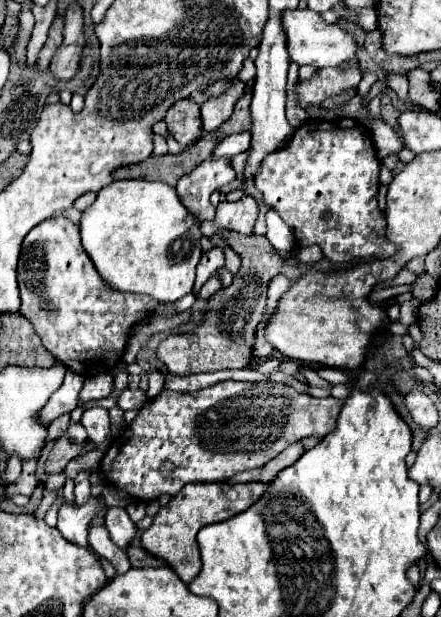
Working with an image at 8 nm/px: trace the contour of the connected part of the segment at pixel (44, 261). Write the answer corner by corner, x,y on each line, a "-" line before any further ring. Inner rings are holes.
55,216
37,224
23,240
19,266
17,266
17,280
21,292
21,314
33,324
35,332
43,340
43,346
69,370
81,376
95,376
99,372
115,370
115,364
123,358
123,350
127,344
129,328
151,314
159,304
147,296
127,294
111,290
103,284
101,276
95,272
91,258
81,246
79,226
63,216

